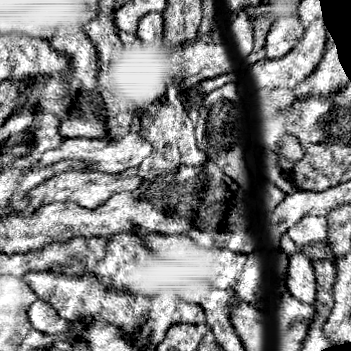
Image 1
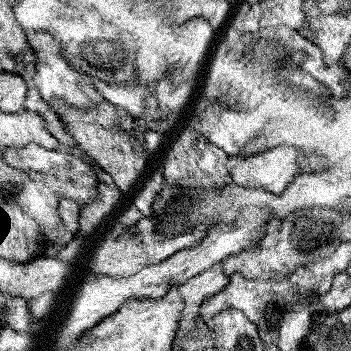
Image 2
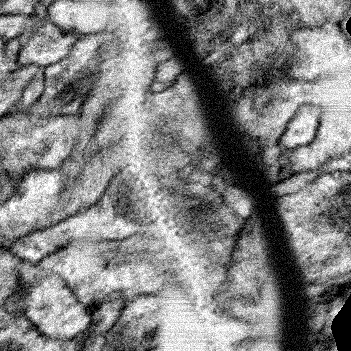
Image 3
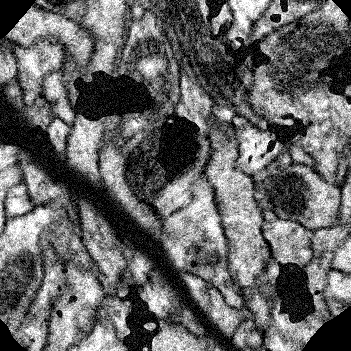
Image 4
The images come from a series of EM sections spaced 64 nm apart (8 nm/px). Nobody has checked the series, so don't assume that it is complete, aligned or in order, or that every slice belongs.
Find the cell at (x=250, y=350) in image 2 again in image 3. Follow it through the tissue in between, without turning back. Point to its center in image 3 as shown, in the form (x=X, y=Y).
(x=147, y=312)

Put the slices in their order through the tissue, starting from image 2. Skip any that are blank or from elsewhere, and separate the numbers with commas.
2, 1, 3, 4

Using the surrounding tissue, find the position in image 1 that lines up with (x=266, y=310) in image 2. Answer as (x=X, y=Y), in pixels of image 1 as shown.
(x=143, y=335)

